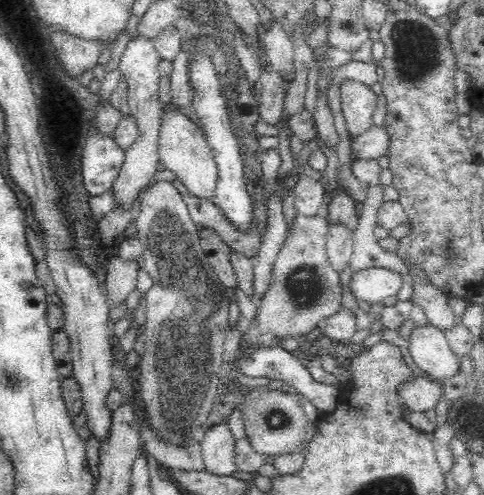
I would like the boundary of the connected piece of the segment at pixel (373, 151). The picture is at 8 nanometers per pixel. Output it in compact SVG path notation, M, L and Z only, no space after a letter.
M372 126L366 133L352 138L352 157L354 159L377 160L387 155L390 138L384 126Z

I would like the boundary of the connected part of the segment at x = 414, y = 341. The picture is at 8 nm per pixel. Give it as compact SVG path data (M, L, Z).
M415 324L407 338L408 351L418 371L432 378L448 381L465 368L459 357L452 353L445 331L432 326Z

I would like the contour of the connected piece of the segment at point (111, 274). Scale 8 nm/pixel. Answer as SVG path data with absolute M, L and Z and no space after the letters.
M116 256L110 259L104 280L104 292L110 306L124 304L125 298L136 290L139 269L137 260L122 260Z

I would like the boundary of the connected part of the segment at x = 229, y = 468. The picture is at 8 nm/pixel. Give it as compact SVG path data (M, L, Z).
M226 421L208 427L200 438L205 470L218 476L236 472L234 465L235 441Z

